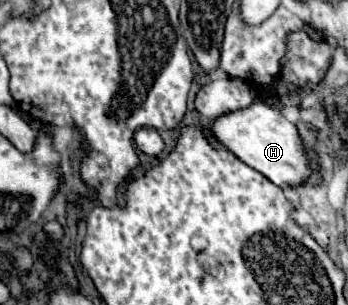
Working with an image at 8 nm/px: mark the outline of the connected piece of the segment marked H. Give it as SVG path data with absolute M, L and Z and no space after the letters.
M255 99L255 103L237 113L225 113L213 123L213 133L229 151L233 151L243 163L265 175L279 187L299 187L311 177L311 163L307 159L305 143L295 127L275 107Z

